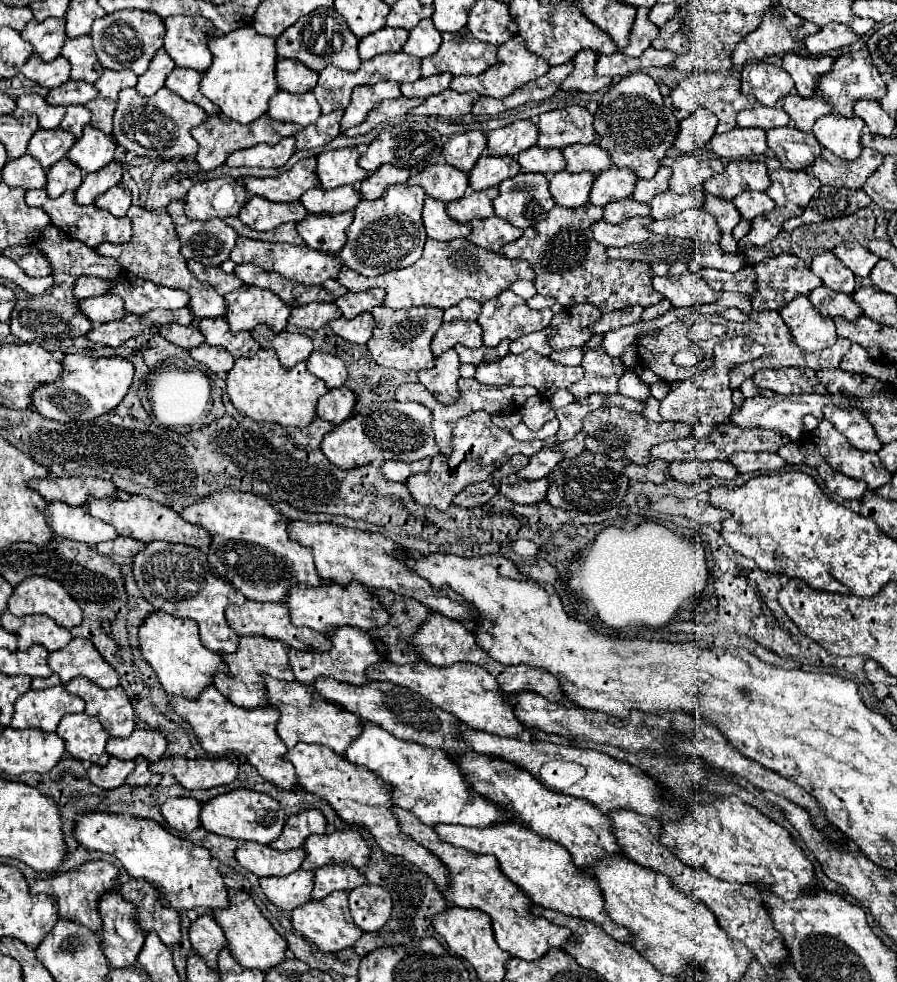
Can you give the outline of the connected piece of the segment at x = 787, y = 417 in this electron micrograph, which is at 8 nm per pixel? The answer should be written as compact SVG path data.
M799 393L799 395L775 395L775 397L753 397L745 399L741 409L737 409L731 417L729 423L749 429L749 427L759 427L759 429L777 429L789 435L789 439L799 439L803 435L803 415L811 413L815 415L819 422L824 419L823 405L837 405L841 409L851 409L855 407L855 401L843 401L841 397L831 397L831 395L817 395L817 393Z

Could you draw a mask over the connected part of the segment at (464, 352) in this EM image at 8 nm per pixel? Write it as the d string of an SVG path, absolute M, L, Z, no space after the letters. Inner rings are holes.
M503 339L497 347L479 347L479 349L469 349L465 345L455 345L455 351L459 353L461 363L471 363L471 365L481 365L481 363L491 363L509 353L509 339Z

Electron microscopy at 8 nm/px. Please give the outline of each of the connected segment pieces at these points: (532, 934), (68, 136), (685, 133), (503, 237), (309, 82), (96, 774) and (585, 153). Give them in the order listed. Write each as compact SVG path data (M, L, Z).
M393 809L393 811L399 819L401 831L411 835L419 845L423 845L431 853L435 853L445 863L445 867L449 867L451 887L447 891L443 891L443 897L457 907L467 907L467 909L471 907L471 909L485 911L493 921L497 945L503 951L507 951L511 957L525 959L525 961L539 961L547 951L561 949L571 939L571 929L557 927L557 925L549 923L545 917L533 915L535 903L531 901L529 895L525 895L513 881L509 881L503 875L503 871L499 869L499 863L493 855L475 855L471 851L443 843L439 839L439 835L435 833L435 829L429 825L423 825L413 813L409 813L405 809Z
M37 129L29 141L29 155L35 157L47 171L53 163L57 163L67 155L67 149L73 143L75 143L75 135L63 129L53 129L53 131Z
M699 109L685 117L679 123L679 133L675 139L675 149L681 153L691 153L707 145L707 141L715 135L717 117L707 113L707 109Z
M491 215L487 219L473 219L469 227L471 227L471 235L467 237L469 243L493 253L499 253L503 245L519 239L521 235L519 227L513 227L509 221L503 221L497 215Z
M291 59L277 61L275 77L279 87L289 93L307 93L313 91L317 85L317 71L307 69L301 61L291 61Z
M109 759L105 767L101 765L91 765L89 767L89 779L91 783L99 785L101 789L115 789L121 787L127 779L127 775L135 769L133 761L119 761L119 759Z
M577 143L577 145L565 147L563 157L567 161L567 171L571 171L571 173L591 171L593 175L597 175L613 165L611 157L597 143L589 143L589 145Z

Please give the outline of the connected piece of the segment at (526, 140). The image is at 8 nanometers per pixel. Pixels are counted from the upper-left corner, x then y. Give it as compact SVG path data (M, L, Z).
M529 119L515 121L507 127L487 133L489 155L519 155L521 151L533 147L537 141L537 125Z

